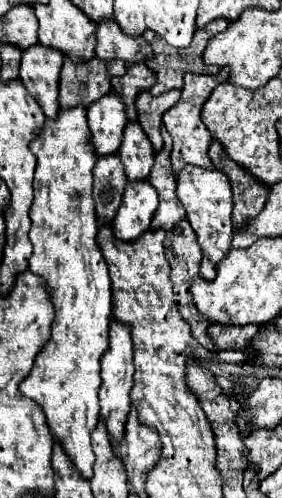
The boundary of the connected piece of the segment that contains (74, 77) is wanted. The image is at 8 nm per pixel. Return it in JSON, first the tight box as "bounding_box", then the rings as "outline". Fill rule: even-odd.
{"bounding_box":[58,57,126,109],"outline":[[[64,57],[64,65],[60,71],[60,97],[58,97],[60,107],[62,109],[76,105],[88,107],[92,101],[110,93],[112,91],[110,79],[114,75],[124,75],[124,71],[126,63],[120,63],[120,59],[112,59],[112,63],[108,63],[92,57],[88,59],[88,63],[76,63],[74,59]],[[80,83],[86,83],[88,87],[86,95],[80,95],[78,91]]]}

